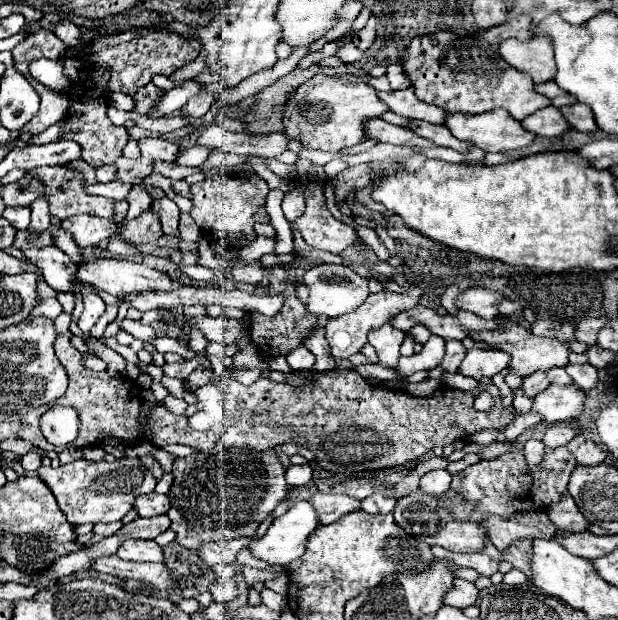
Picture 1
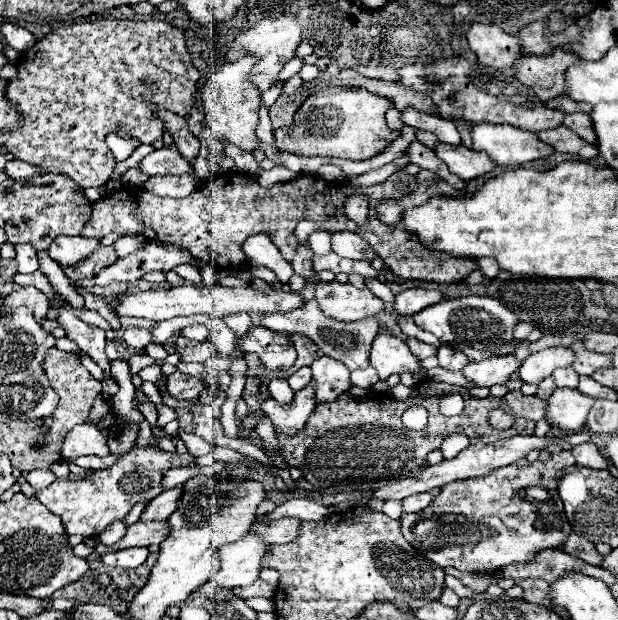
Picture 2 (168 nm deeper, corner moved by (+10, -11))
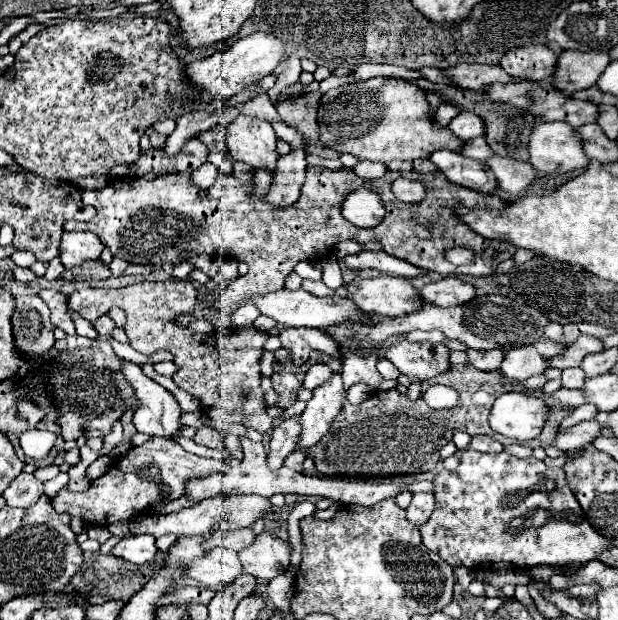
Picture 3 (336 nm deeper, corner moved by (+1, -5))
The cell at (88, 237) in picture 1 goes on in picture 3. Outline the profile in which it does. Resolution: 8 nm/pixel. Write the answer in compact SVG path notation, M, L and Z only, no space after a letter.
M65 232L61 236L59 260L65 268L81 266L85 260L99 260L103 244L91 232Z

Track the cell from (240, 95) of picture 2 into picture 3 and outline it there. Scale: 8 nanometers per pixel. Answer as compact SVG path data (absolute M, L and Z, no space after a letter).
M237 116L233 124L229 124L226 134L226 145L233 160L249 164L253 170L269 170L275 172L275 132L271 124L261 122L259 118Z

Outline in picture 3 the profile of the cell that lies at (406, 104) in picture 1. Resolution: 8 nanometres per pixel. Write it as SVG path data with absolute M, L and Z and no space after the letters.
M461 112L449 122L449 130L461 140L471 140L485 134L485 122L475 112Z

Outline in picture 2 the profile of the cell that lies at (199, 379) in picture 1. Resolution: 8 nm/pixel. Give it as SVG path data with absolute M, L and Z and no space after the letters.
M174 372L172 376L168 376L168 394L174 398L182 398L182 400L198 398L202 390L206 390L206 384L202 382L202 378L194 378L180 372Z

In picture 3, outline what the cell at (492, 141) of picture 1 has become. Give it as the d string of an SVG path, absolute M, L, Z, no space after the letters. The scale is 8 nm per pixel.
M539 122L531 132L529 154L529 162L543 174L559 176L589 164L579 134L567 122Z

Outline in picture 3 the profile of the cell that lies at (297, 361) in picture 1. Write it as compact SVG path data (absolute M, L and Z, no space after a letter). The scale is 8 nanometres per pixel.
M313 364L313 366L307 370L307 374L305 374L303 386L305 386L307 390L315 390L315 388L319 388L321 384L325 384L331 376L333 376L333 370L331 370L329 366L325 366L325 364Z

